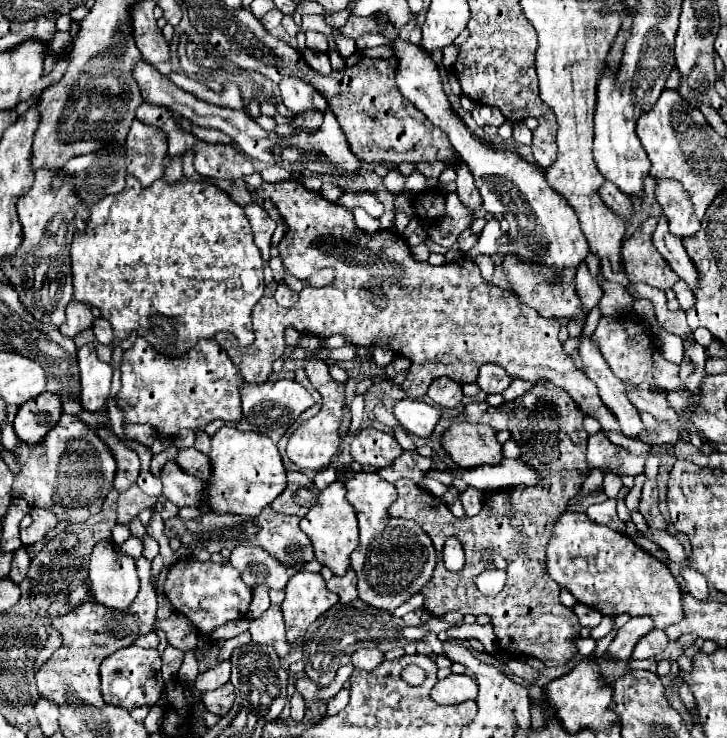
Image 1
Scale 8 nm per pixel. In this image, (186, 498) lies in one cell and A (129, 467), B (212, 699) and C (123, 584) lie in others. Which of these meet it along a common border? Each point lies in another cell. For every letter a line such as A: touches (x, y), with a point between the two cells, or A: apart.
A: apart
B: apart
C: apart

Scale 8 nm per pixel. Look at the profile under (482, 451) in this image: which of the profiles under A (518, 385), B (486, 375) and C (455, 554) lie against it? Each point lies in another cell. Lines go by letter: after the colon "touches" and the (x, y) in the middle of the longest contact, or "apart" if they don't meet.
A: apart
B: apart
C: apart

